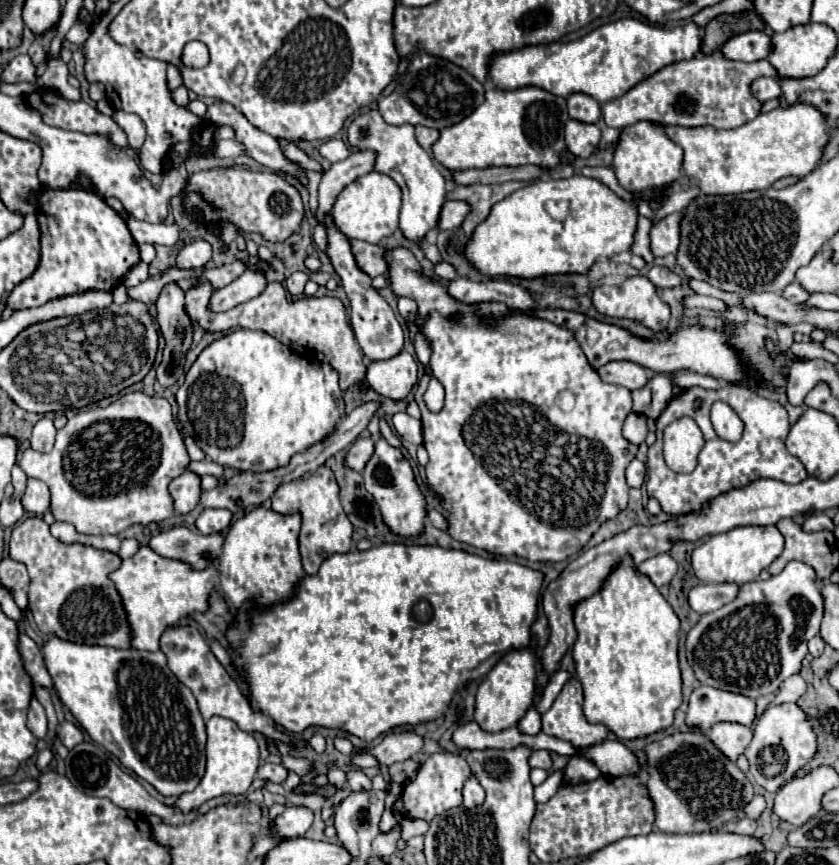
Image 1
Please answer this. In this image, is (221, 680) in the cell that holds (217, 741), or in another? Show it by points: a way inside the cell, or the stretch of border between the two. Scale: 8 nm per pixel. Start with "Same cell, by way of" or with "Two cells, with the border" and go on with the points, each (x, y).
Two cells, with the border (205, 721), (210, 720), (212, 716), (222, 716), (222, 718), (228, 718), (228, 720), (233, 720), (244, 732), (253, 733)

